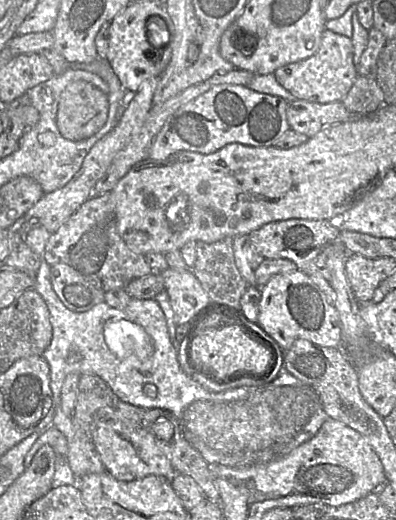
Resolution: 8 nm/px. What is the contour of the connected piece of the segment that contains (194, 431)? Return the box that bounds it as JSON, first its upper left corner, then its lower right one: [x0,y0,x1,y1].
[34,261,329,466]

